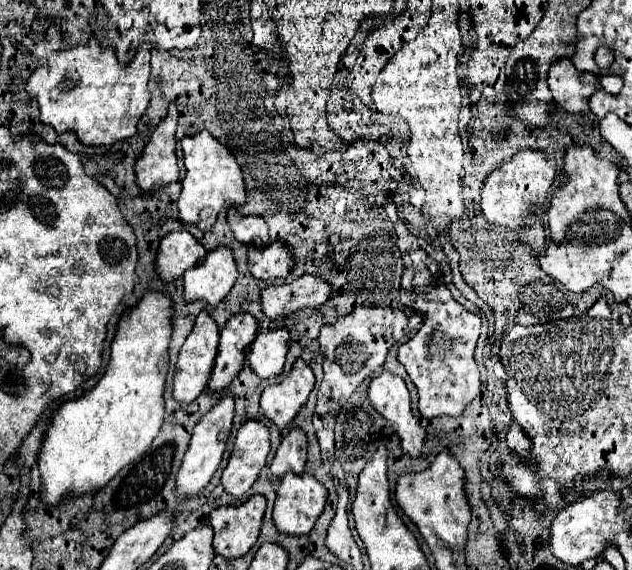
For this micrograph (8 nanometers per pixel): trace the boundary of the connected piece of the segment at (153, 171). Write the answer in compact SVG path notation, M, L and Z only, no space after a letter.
M170 105L168 115L154 129L150 141L144 145L142 153L136 159L136 165L134 165L136 183L142 191L154 191L178 179L178 165L176 165L176 153L174 153L176 121L178 121L176 105Z

